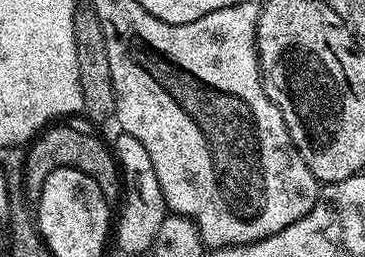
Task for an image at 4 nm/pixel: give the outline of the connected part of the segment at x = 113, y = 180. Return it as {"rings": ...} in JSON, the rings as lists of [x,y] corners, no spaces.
{"rings":[[[53,125],[40,132],[28,144],[29,155],[24,156],[25,169],[23,178],[25,178],[25,191],[30,195],[33,201],[41,198],[43,185],[55,169],[70,167],[79,169],[87,173],[99,185],[99,189],[104,193],[106,199],[116,200],[123,191],[123,176],[121,168],[117,162],[116,154],[101,139],[96,139],[93,135],[88,135],[85,131],[80,131],[77,127],[61,127],[65,125]]]}

